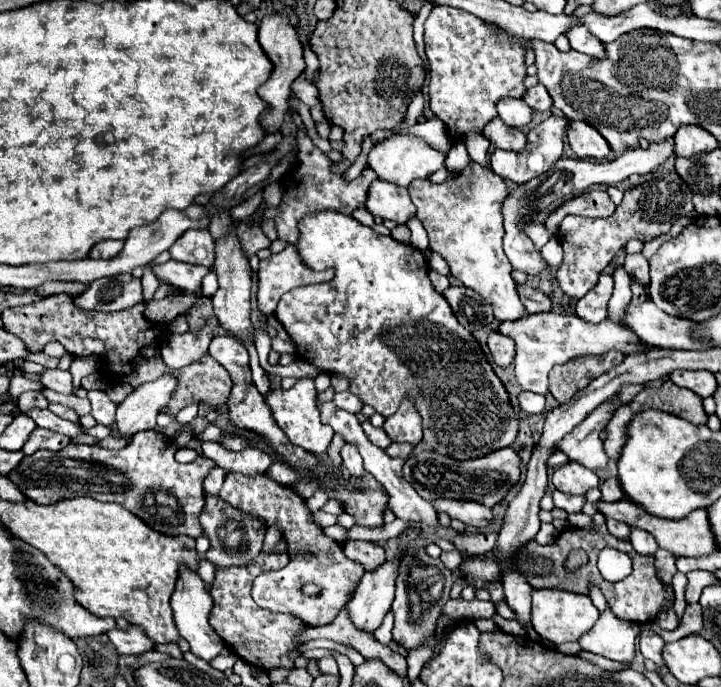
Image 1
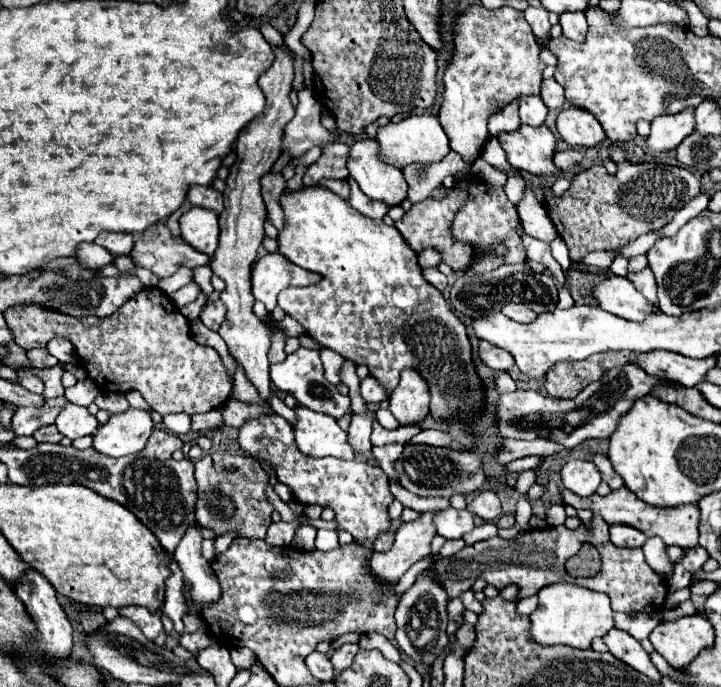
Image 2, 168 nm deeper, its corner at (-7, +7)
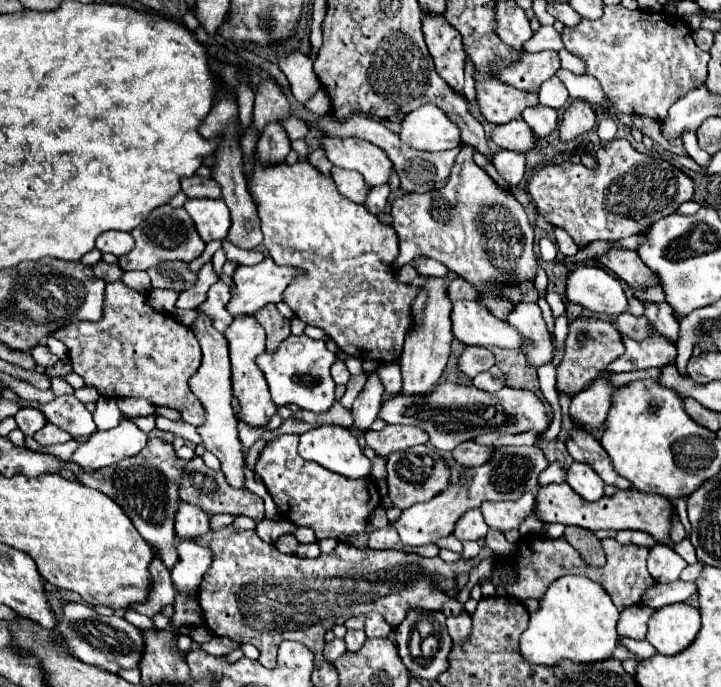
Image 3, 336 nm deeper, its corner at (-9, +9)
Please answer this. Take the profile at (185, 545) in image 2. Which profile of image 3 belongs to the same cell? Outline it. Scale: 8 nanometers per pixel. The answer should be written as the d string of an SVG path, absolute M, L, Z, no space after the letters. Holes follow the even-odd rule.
M181 503L177 517L175 517L175 533L179 541L193 541L203 537L209 531L209 517L203 509L193 507L189 503Z

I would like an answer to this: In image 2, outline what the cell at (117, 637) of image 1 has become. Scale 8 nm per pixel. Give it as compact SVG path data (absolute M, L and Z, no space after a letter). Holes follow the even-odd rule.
M127 606L121 607L119 609L119 615L125 615L125 617L129 617L129 619L133 619L139 627L141 627L141 631L145 633L145 637L149 637L149 639L153 639L153 637L157 637L157 633L161 633L163 631L163 625L161 625L161 611L157 611L157 613L151 613L149 609L140 606Z

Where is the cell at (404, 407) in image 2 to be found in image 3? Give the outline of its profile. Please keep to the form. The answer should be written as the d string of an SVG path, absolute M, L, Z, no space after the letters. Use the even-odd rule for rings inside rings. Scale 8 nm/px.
M433 277L423 285L423 291L413 301L413 319L415 329L407 335L403 353L399 359L399 367L403 373L403 389L401 395L425 395L435 389L435 383L439 381L447 357L451 351L451 301L447 297L447 289L441 277Z

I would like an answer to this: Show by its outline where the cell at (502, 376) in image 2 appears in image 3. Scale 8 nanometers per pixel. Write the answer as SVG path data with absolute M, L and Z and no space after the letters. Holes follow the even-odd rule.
M491 367L487 373L481 373L479 377L475 377L475 379L473 379L473 385L475 385L477 389L483 389L483 391L493 393L493 391L503 389L503 385L505 385L505 375L501 373L501 369Z

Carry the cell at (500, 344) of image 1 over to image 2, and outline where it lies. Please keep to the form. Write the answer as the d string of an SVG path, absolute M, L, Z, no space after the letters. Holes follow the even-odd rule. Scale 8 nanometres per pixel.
M479 341L479 359L483 365L495 371L507 371L513 363L513 357L505 353L503 349L495 349L493 345L487 345L487 341Z

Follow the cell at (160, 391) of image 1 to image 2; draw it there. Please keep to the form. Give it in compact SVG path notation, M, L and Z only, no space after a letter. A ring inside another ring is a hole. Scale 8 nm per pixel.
M129 409L125 413L113 415L109 423L97 429L97 433L93 435L93 449L109 457L139 453L145 447L151 431L151 411Z

